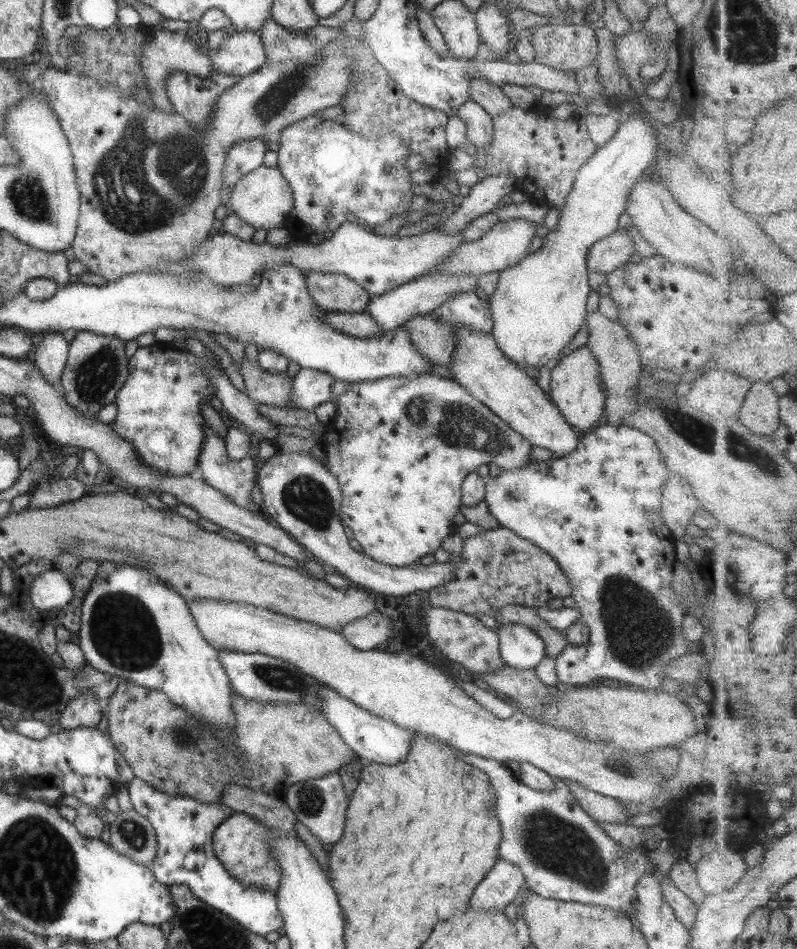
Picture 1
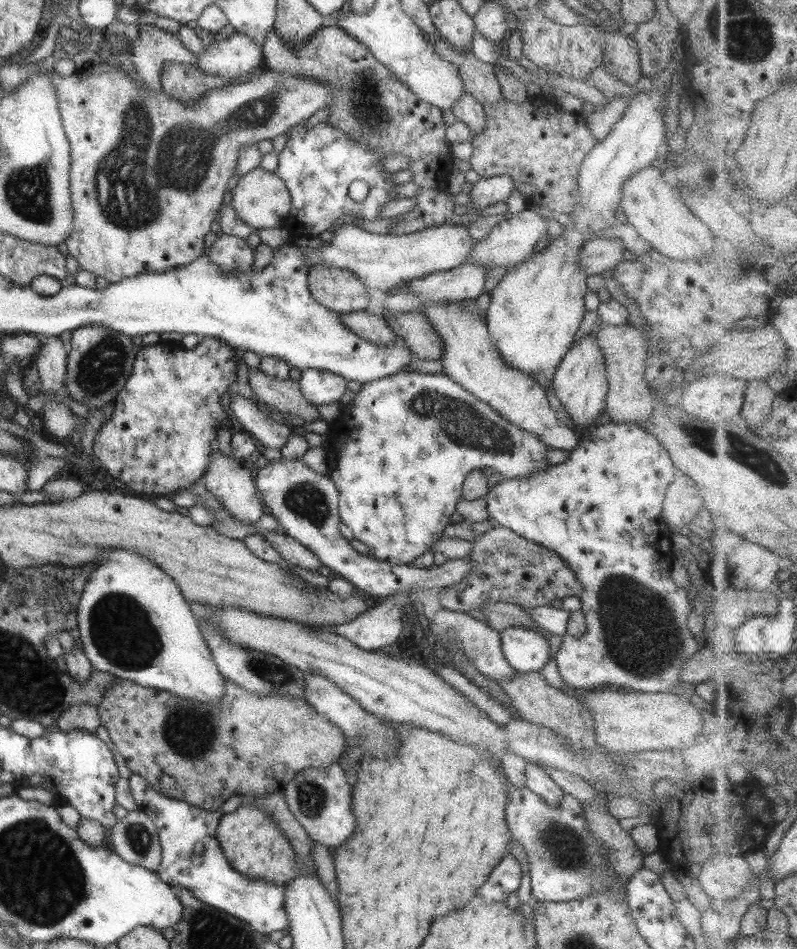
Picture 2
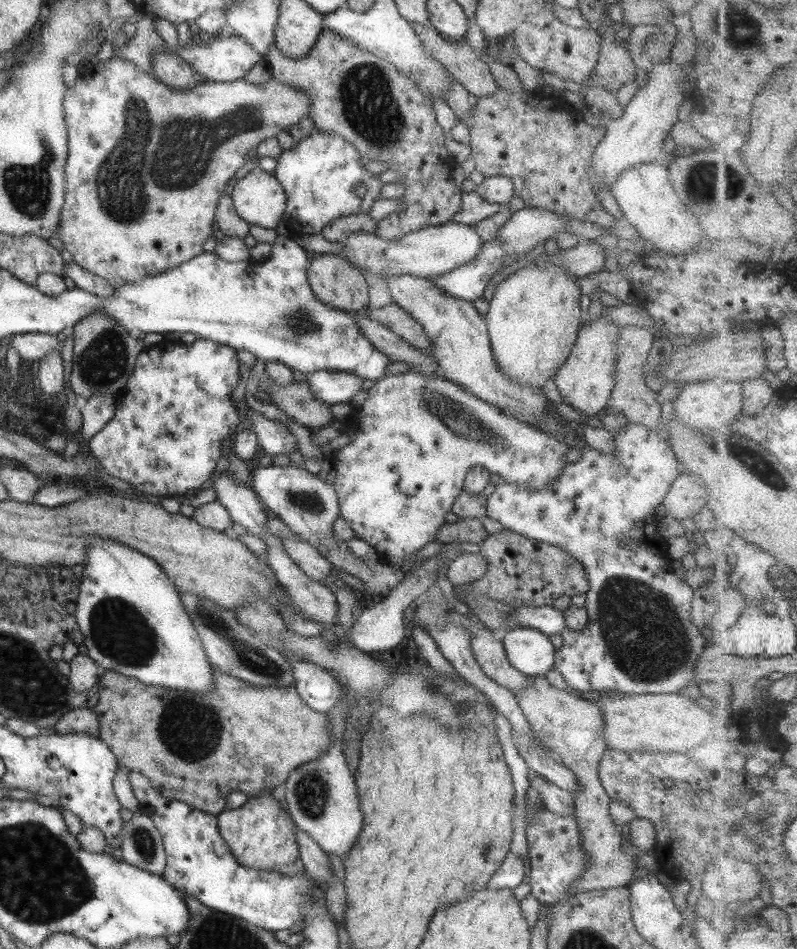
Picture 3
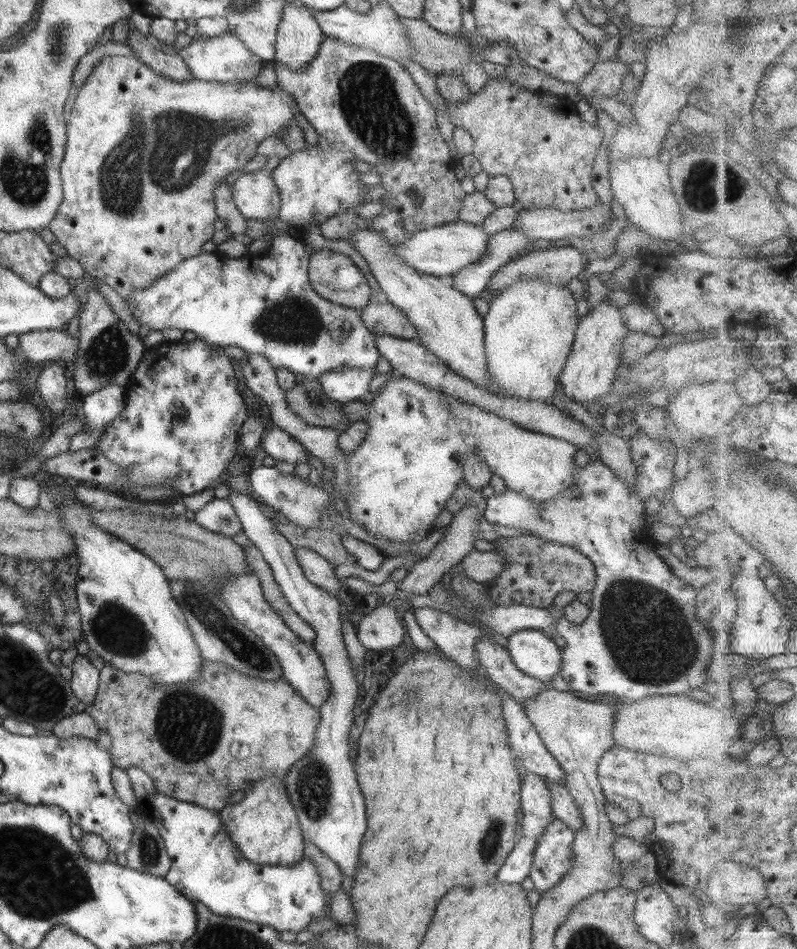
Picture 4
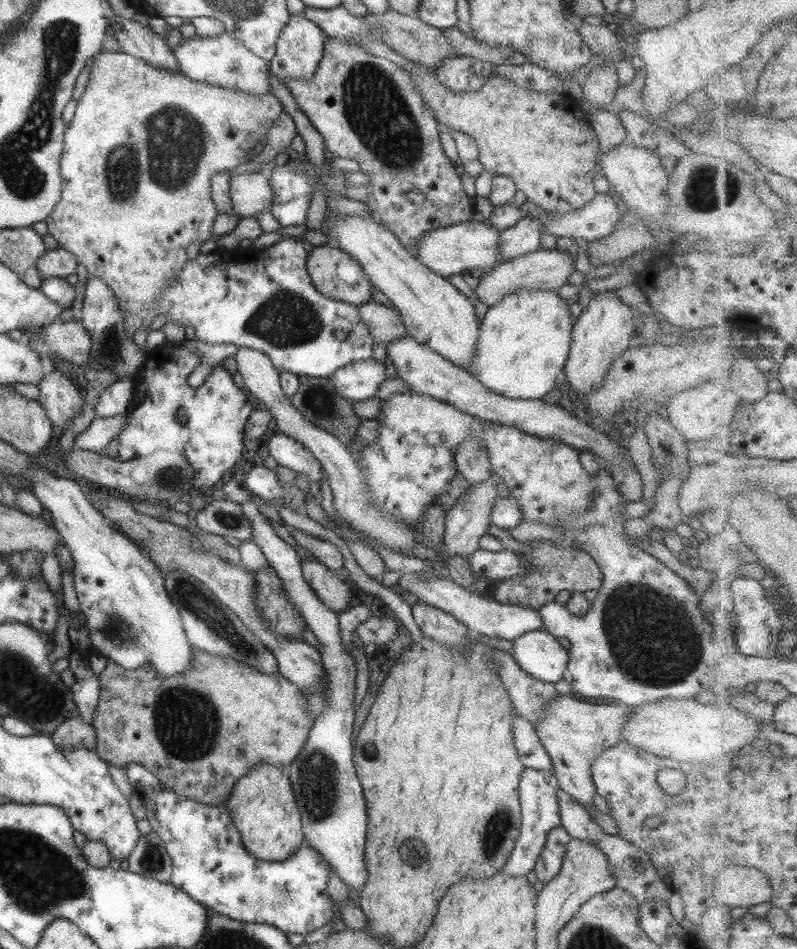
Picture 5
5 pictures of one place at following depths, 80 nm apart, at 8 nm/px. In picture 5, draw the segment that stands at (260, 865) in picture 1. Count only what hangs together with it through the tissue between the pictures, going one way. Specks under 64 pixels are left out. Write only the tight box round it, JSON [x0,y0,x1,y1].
[225,764,305,861]

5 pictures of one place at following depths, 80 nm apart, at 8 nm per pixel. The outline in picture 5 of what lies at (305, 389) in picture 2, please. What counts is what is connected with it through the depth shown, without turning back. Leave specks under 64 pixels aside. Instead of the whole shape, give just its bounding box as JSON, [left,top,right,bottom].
[329,358,385,402]

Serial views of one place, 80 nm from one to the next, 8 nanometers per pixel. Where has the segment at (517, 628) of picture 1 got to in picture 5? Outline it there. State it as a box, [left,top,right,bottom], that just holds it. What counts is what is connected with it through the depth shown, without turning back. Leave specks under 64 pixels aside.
[512,630,568,683]

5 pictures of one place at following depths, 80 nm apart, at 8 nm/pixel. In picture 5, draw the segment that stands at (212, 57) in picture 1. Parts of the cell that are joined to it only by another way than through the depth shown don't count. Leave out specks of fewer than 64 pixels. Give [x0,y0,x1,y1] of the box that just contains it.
[172,32,270,96]

